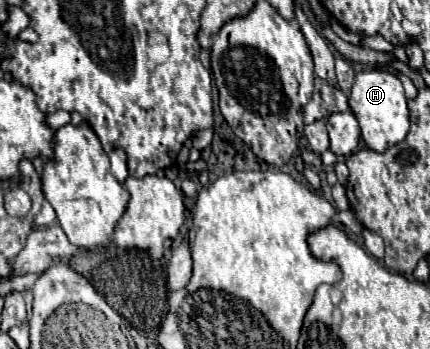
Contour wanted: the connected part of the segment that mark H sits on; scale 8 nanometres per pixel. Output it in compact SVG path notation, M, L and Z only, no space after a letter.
M362 70L356 74L356 80L350 90L350 110L360 122L362 138L366 146L374 152L384 152L390 146L396 146L402 142L408 134L410 120L408 120L408 108L406 108L406 96L402 82L384 70Z

